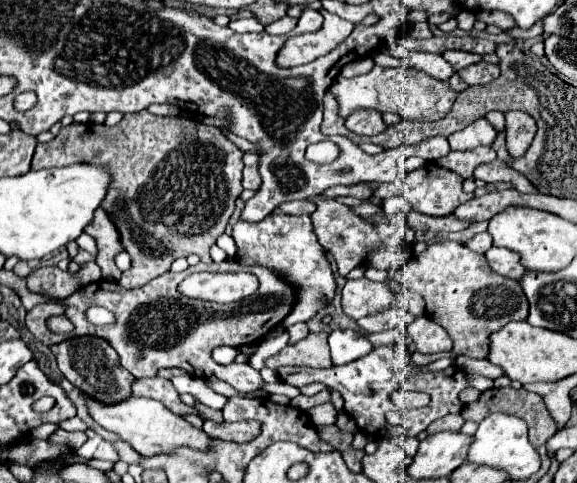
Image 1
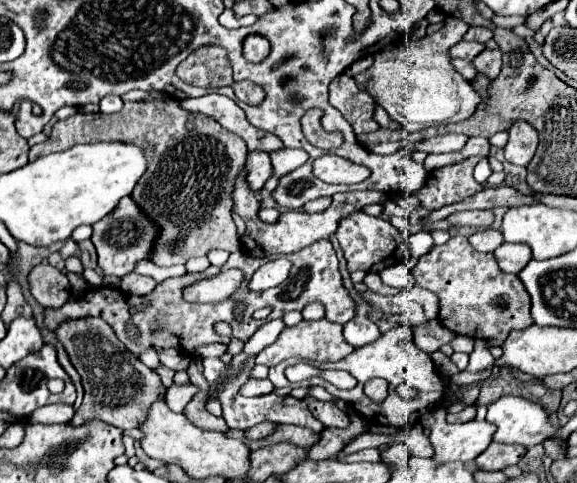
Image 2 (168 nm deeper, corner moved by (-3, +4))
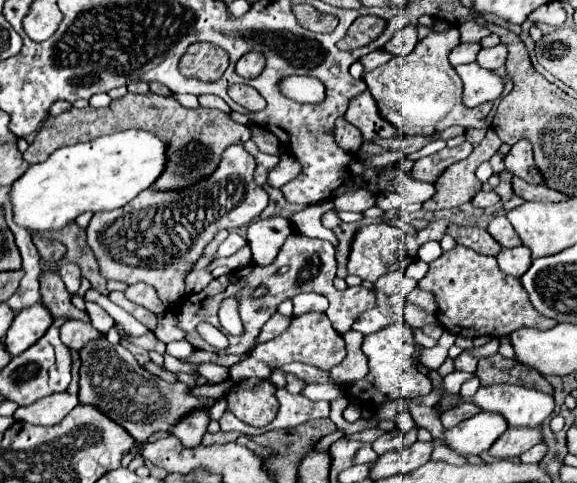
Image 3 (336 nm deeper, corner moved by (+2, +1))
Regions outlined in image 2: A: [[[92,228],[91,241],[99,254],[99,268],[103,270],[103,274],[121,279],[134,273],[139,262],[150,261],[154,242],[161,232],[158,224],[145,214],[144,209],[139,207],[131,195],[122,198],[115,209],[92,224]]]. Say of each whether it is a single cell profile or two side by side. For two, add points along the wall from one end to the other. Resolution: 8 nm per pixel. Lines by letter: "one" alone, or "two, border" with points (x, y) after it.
A: one

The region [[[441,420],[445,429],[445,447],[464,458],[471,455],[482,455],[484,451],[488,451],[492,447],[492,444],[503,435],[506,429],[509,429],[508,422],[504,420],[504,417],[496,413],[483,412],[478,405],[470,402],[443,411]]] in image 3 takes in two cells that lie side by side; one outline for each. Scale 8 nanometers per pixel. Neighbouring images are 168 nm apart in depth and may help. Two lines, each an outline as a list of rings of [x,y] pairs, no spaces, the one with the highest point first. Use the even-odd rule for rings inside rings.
[[[470,402],[462,403],[459,407],[449,408],[441,414],[442,425],[444,429],[451,429],[469,417],[474,417],[480,413],[480,410],[478,405]]]
[[[483,412],[469,417],[444,431],[445,447],[462,457],[482,455],[509,429],[508,422],[499,414]]]

